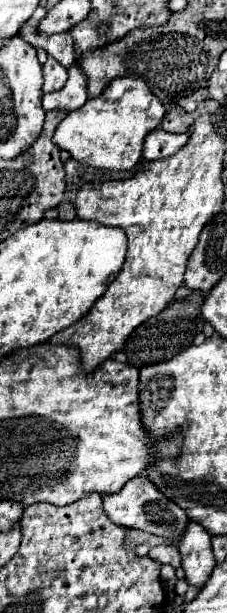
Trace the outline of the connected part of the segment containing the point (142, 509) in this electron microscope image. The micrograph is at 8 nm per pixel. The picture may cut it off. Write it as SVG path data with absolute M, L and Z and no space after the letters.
M139 476L139 478L131 478L131 482L127 482L123 486L123 490L115 492L115 494L107 494L103 496L103 504L105 504L105 512L107 516L119 524L119 526L127 526L127 528L137 528L137 530L145 530L151 532L155 536L167 538L171 542L171 546L179 546L179 538L183 536L181 532L187 528L187 514L183 512L183 508L175 506L175 502L167 500L147 476Z

